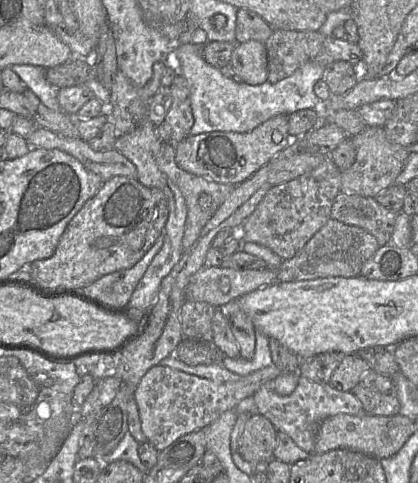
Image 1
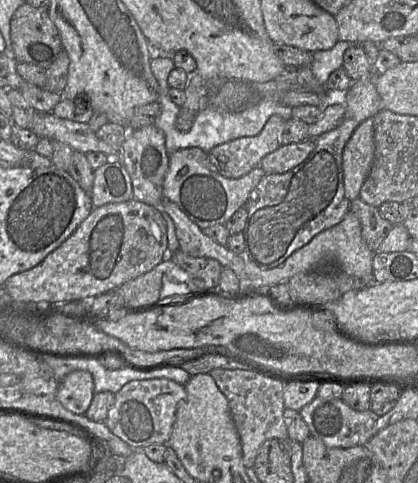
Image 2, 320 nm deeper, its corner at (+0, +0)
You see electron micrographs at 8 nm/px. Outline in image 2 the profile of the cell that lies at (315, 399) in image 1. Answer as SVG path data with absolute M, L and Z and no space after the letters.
M318 396L302 407L299 413L306 422L310 435L328 447L339 448L366 445L372 437L372 428L378 417L371 409L358 411L351 408L341 398L323 399Z

